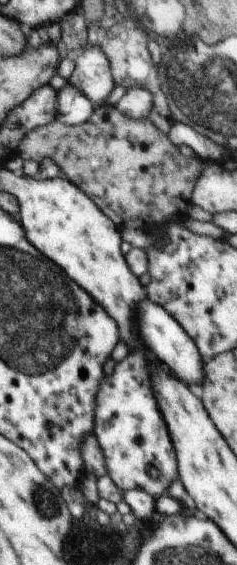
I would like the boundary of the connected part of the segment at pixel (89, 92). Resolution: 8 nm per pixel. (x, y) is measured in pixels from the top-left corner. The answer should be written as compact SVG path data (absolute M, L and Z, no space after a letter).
M88 42L74 60L75 69L67 82L85 94L95 107L108 105L108 96L116 84L108 57L101 47Z

